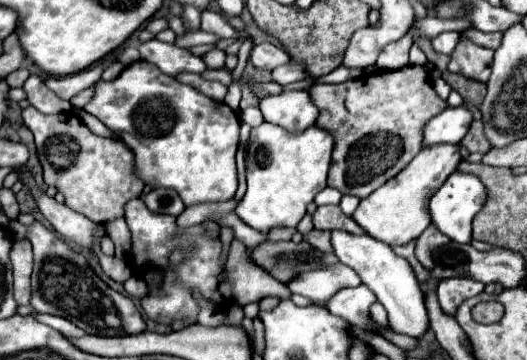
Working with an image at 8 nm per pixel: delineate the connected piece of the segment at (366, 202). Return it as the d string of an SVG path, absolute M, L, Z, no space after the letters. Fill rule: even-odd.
M438 144L434 148L424 148L414 156L414 160L392 180L372 192L368 198L362 198L352 220L372 238L386 242L390 246L400 246L416 240L424 228L430 224L428 202L432 194L444 184L444 180L456 170L460 162L458 146Z

